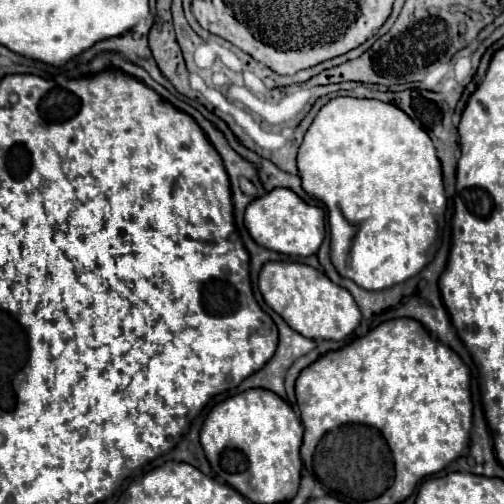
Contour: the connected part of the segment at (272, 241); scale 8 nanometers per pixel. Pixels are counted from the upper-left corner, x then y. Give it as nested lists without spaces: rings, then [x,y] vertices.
[[[274,188],[272,192],[256,198],[248,204],[244,224],[254,238],[254,242],[262,248],[286,254],[286,256],[312,256],[318,252],[324,240],[324,212],[318,206],[306,204],[288,188]]]

